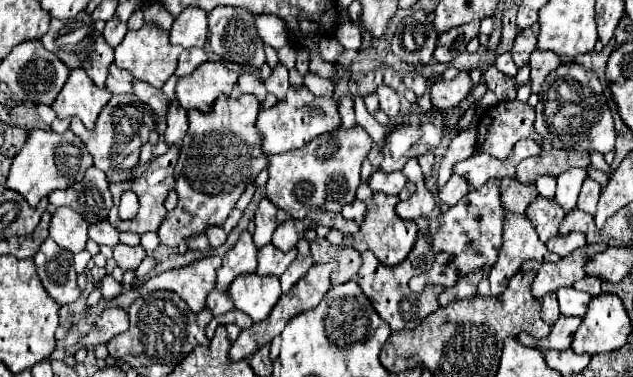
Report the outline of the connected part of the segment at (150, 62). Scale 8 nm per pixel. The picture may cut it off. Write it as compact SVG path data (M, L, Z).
M144 23L140 29L136 31L128 31L126 37L122 39L122 43L118 45L118 49L114 49L114 63L122 69L128 69L136 79L146 81L150 85L154 85L156 89L164 87L166 79L174 73L176 63L180 53L184 51L180 45L170 45L168 41L168 31L164 31L158 25L152 23Z

